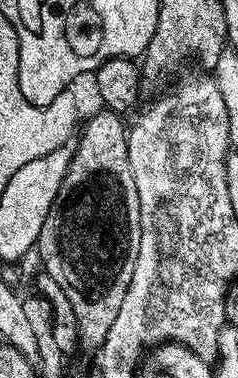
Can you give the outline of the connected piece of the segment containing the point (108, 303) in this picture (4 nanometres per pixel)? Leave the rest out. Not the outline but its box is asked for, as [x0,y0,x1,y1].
[35,110,141,349]

